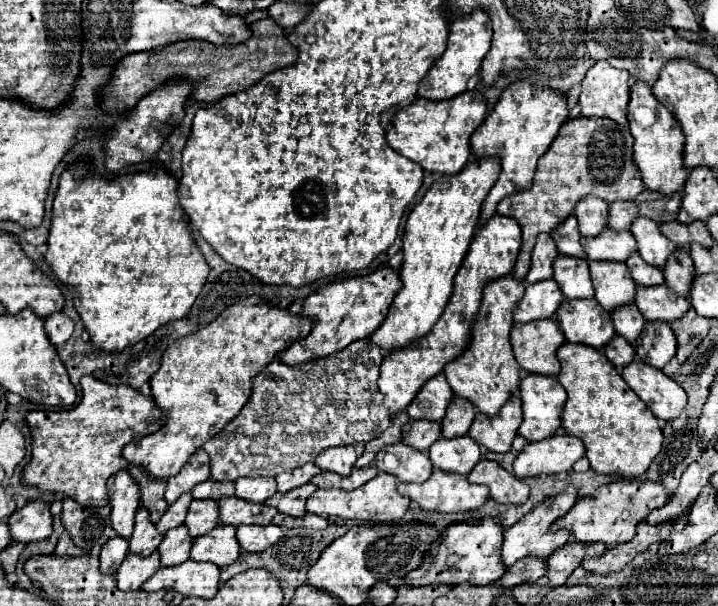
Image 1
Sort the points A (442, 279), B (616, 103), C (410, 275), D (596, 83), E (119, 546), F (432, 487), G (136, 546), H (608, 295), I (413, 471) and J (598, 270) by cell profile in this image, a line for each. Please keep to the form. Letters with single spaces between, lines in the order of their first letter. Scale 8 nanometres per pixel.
A C
B D
E
F
G
H J
I

